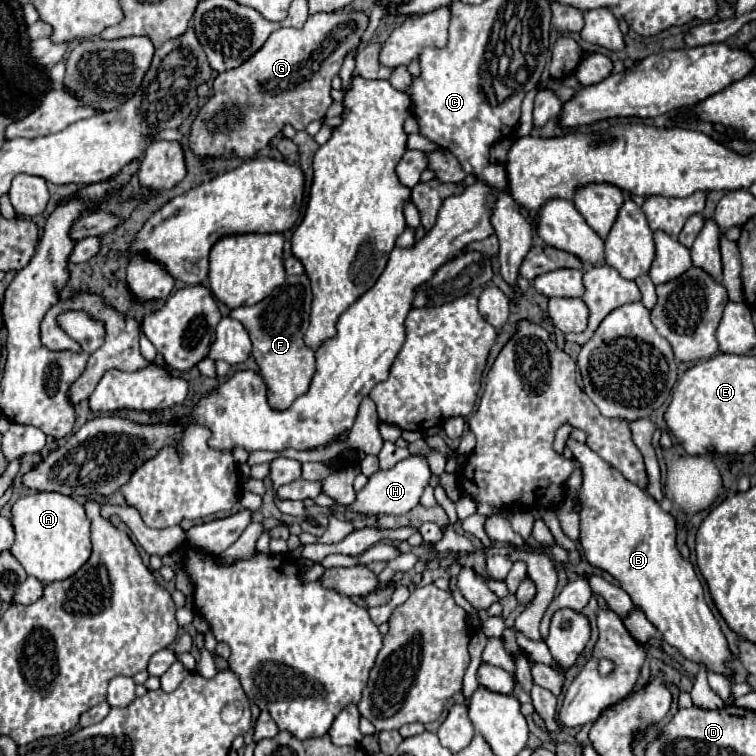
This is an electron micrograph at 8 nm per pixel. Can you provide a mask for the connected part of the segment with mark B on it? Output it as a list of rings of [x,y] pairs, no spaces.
[[[571,436],[567,438],[567,448],[573,452],[573,458],[581,464],[583,472],[583,482],[579,488],[579,516],[581,516],[581,536],[579,542],[583,546],[585,558],[589,564],[595,564],[597,568],[609,572],[615,576],[621,584],[621,588],[631,596],[633,604],[639,606],[651,624],[659,630],[659,634],[669,642],[671,646],[679,648],[679,652],[695,662],[707,664],[707,670],[719,672],[719,674],[729,674],[725,662],[729,660],[731,652],[727,650],[727,640],[711,612],[711,608],[705,602],[703,596],[703,584],[699,582],[695,568],[689,560],[685,560],[677,546],[675,546],[675,518],[661,510],[657,500],[649,496],[649,492],[633,482],[629,482],[617,468],[609,466],[597,452],[593,452],[587,444],[581,444],[573,440]]]

